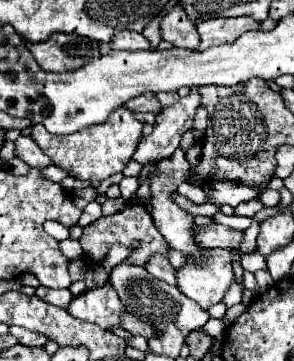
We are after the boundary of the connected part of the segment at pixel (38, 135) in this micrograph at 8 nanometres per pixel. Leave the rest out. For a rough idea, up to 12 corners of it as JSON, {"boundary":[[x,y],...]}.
{"boundary":[[120,106],[106,124],[32,140],[80,180],[104,180],[130,162],[142,122]]}

